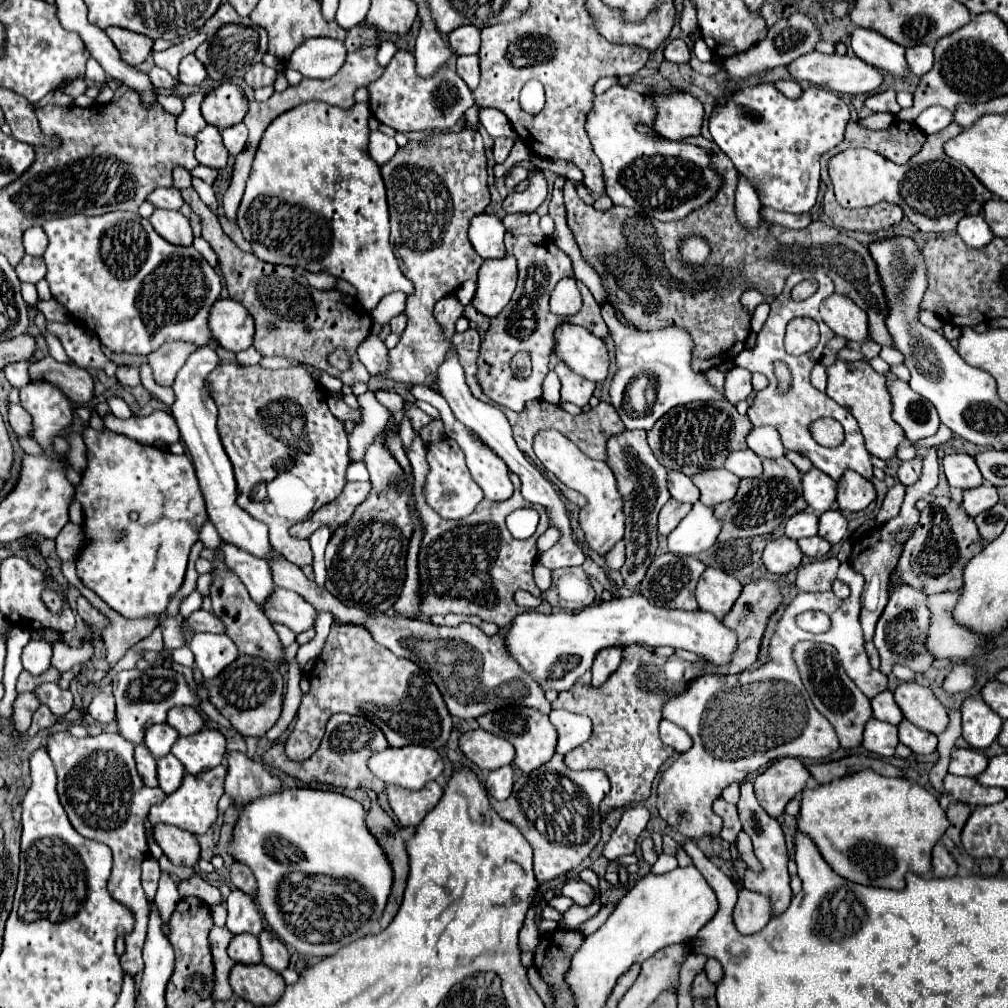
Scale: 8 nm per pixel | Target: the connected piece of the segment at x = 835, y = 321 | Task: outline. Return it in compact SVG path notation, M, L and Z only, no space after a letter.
M830 295L820 303L820 315L822 321L840 337L848 341L866 341L870 337L868 333L868 319L866 313L848 297L844 295Z

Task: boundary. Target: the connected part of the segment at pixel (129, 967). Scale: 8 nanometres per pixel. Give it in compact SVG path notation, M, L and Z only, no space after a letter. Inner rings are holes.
M68 731L48 737L48 755L58 775L60 803L72 827L86 839L100 841L112 849L114 867L108 881L110 895L134 913L134 929L124 937L126 951L120 957L122 969L136 977L144 969L142 945L148 927L148 903L140 885L140 865L148 855L148 841L144 835L144 819L152 805L166 799L166 793L142 783L132 757L134 745L118 733L102 733L88 739L76 739Z

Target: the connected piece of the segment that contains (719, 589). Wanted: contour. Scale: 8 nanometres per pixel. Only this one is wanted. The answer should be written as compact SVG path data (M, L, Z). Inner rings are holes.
M708 567L696 585L696 601L700 609L714 613L716 619L724 619L724 615L732 609L738 599L742 585L736 577L724 573L722 569Z

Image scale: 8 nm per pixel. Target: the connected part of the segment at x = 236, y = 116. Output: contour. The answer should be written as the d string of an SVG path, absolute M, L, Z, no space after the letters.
M222 83L202 101L202 115L206 123L226 129L244 119L248 111L248 99L244 97L242 87L232 83Z

